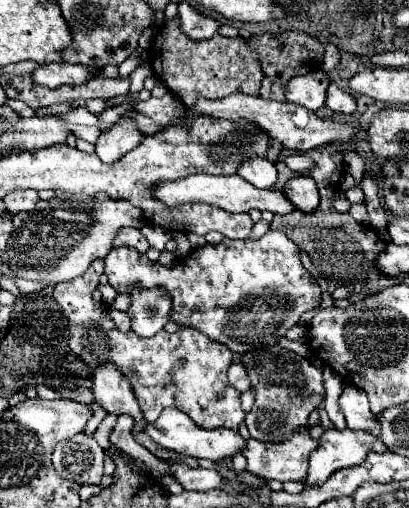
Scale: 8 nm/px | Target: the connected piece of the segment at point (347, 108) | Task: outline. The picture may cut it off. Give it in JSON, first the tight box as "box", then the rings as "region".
{"box":[325,81,357,113],"region":[[[333,81],[329,83],[325,105],[333,111],[339,111],[339,113],[355,113],[355,109],[357,109],[357,101],[349,93],[341,91]]]}

